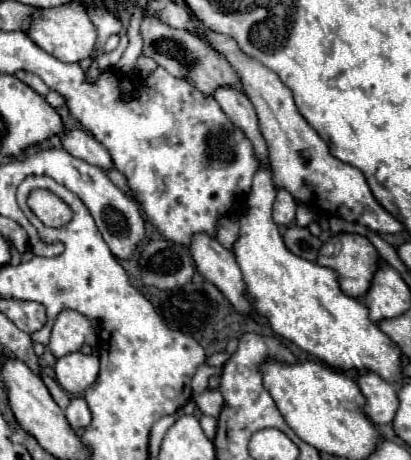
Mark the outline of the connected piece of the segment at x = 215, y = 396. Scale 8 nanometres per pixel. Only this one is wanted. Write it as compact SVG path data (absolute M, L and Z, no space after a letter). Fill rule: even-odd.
M206 390L204 394L196 396L196 406L200 408L200 412L208 414L208 416L218 416L224 404L224 398L220 394L220 390Z

